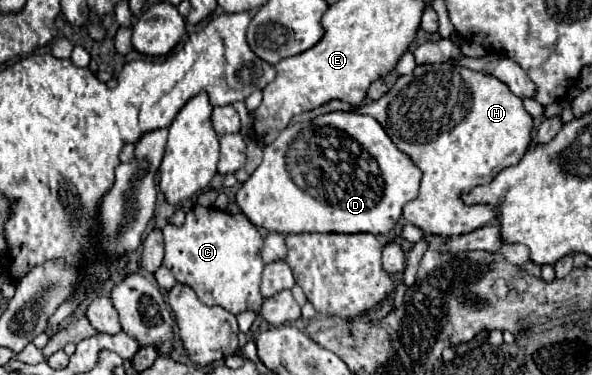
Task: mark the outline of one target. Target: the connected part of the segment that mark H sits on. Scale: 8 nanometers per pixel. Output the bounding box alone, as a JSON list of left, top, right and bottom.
[359,63,533,239]

